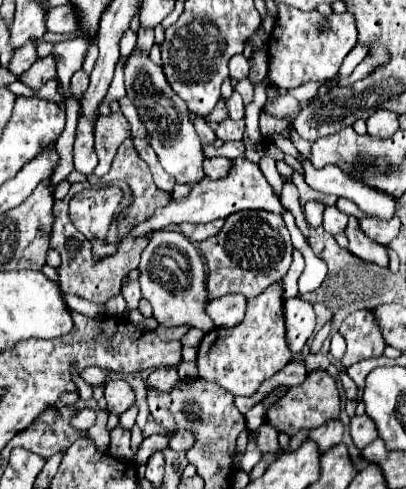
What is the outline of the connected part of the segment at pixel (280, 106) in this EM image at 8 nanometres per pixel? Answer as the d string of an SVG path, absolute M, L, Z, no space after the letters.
M282 93L280 97L276 97L274 101L268 101L266 105L264 105L264 111L268 111L270 115L274 115L274 117L290 117L290 119L294 119L296 117L296 113L298 113L298 109L300 109L300 105L298 105L298 101L292 97L292 95L288 95L288 93Z

